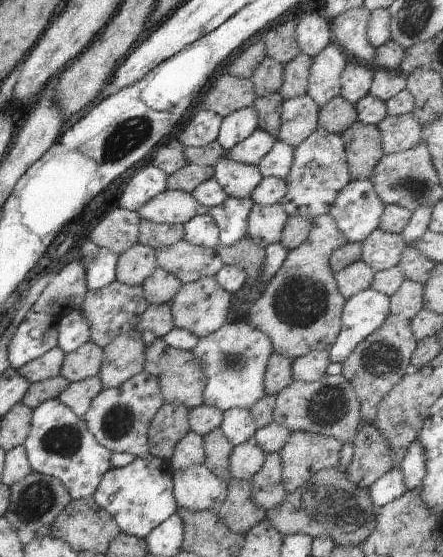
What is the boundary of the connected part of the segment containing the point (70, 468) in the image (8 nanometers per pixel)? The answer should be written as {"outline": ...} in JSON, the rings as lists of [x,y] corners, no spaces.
{"outline":[[[58,399],[44,401],[32,410],[31,431],[23,443],[32,471],[54,477],[60,481],[73,500],[91,497],[101,483],[103,475],[112,468],[110,462],[112,451],[97,443],[84,420],[75,415],[69,407]]]}

